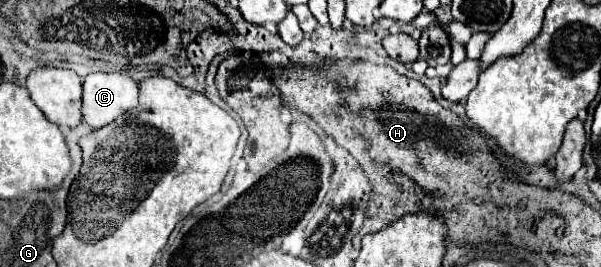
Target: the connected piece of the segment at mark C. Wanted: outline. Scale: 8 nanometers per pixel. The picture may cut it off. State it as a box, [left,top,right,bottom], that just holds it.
[82,74,138,128]

